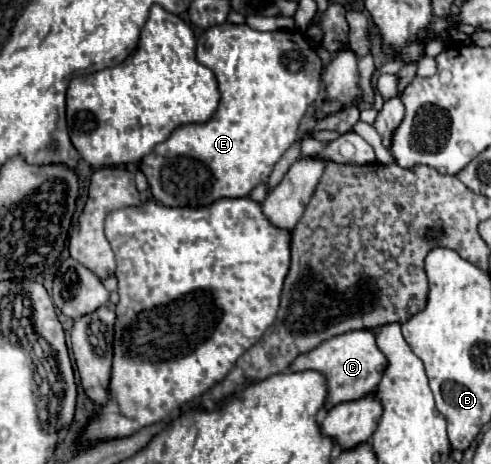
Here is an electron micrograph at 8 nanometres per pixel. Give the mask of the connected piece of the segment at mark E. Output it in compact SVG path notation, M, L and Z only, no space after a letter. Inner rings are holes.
M224 23L224 25L216 25L214 29L208 29L200 35L198 39L198 45L196 45L196 59L214 71L216 79L218 79L218 89L220 89L220 105L214 113L214 117L208 121L208 123L200 123L200 125L184 125L184 127L178 127L164 143L156 145L154 151L150 155L146 155L142 161L140 161L140 171L146 175L148 179L148 185L150 185L150 191L154 195L154 199L166 207L206 207L206 205L212 205L214 201L222 199L222 197L246 197L254 187L266 183L266 179L270 177L274 165L278 163L278 159L284 155L284 151L296 141L296 135L298 135L298 125L302 121L302 117L306 115L306 109L308 105L312 105L320 93L320 75L322 75L322 61L318 57L318 53L308 45L308 41L298 33L298 31L268 31L268 33L262 33L262 31L254 31L250 29L248 25L230 25L230 23Z

